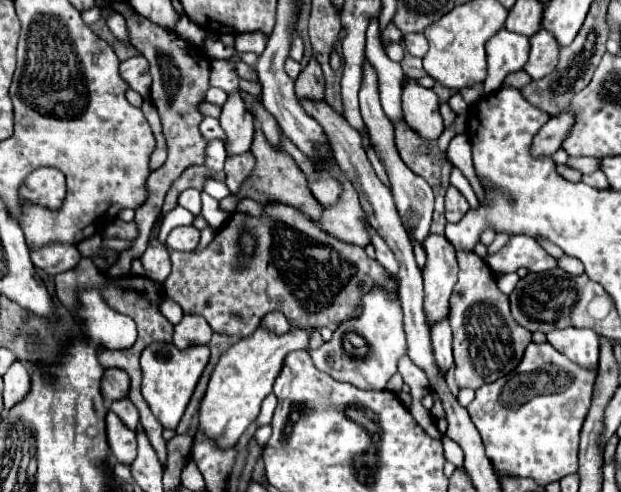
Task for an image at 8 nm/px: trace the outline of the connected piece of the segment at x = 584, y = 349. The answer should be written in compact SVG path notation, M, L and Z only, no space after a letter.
M554 329L554 333L548 333L546 337L554 349L564 353L576 365L584 369L594 369L598 365L598 333L592 329Z

